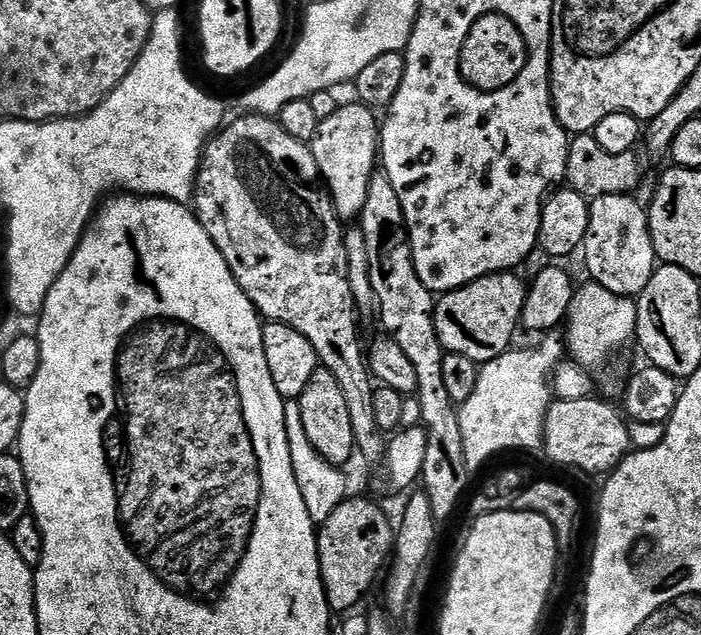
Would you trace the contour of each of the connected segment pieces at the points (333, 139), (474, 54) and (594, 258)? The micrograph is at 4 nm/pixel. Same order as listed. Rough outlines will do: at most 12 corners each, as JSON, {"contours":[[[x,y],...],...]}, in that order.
{"contours":[[[341,103],[310,141],[332,205],[359,221],[378,170],[380,124]],[[504,13],[476,19],[460,73],[483,92],[509,85],[528,61]],[[591,201],[582,249],[595,283],[633,298],[658,267],[648,210]]]}

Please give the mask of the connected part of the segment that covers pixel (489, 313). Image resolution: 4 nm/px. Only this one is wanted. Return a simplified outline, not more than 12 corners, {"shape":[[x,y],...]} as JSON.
{"shape":[[512,270],[435,301],[445,353],[483,366],[513,347],[528,293]]}

